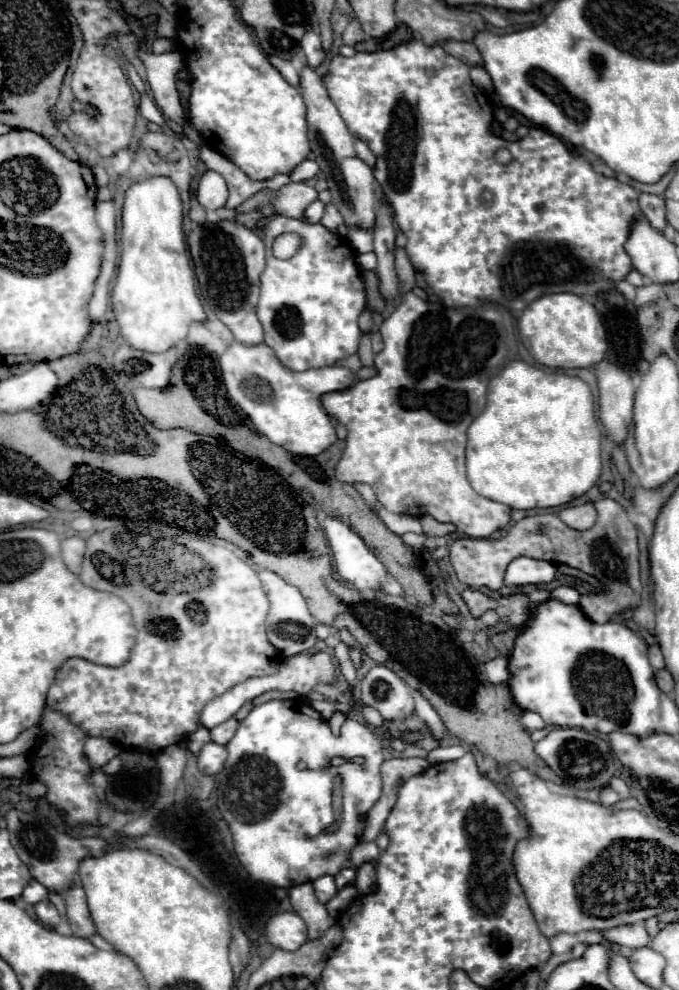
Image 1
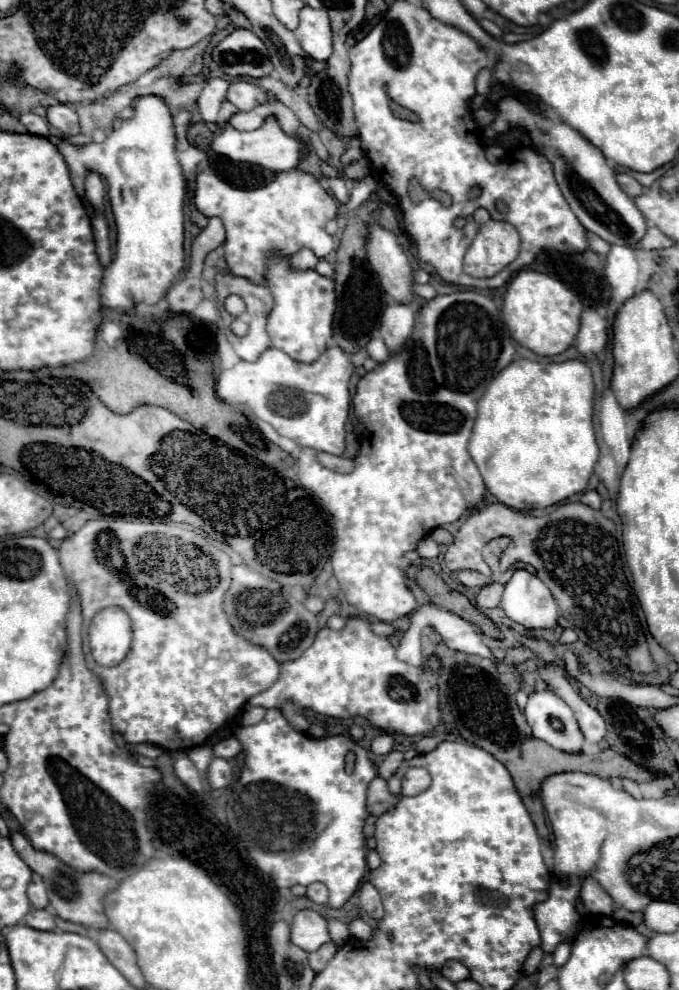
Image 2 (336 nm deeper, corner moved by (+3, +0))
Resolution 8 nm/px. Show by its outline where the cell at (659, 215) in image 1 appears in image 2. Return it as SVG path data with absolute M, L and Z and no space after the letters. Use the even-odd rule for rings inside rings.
M618 173L616 175L616 179L618 179L618 183L620 183L620 187L622 187L622 191L624 193L628 193L630 197L638 197L644 189L642 189L642 185L630 175L630 173Z

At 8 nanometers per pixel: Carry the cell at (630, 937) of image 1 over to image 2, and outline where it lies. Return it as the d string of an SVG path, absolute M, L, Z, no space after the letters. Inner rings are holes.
M592 877L584 879L582 889L580 889L580 897L584 899L584 905L586 905L588 913L594 913L594 915L612 915L612 909L614 909L612 897Z

